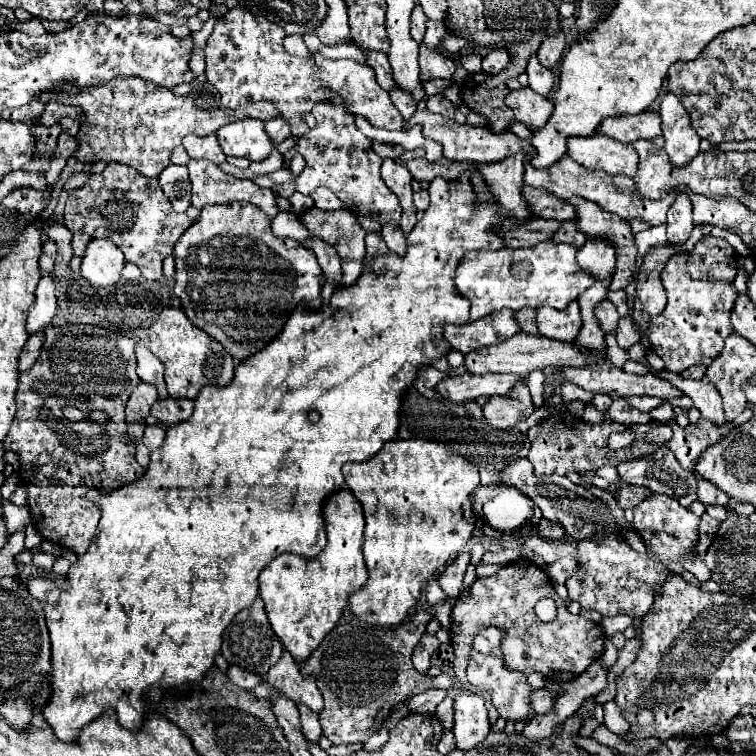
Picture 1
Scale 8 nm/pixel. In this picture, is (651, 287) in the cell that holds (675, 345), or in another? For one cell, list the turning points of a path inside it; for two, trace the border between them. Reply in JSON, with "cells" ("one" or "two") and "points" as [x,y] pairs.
{"cells":"two","points":[[656,319],[660,313],[663,313],[667,305],[667,295],[660,275],[663,273],[671,256],[678,253],[686,253]]}

